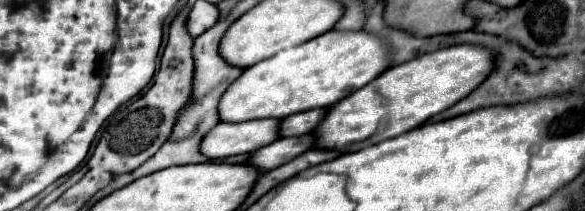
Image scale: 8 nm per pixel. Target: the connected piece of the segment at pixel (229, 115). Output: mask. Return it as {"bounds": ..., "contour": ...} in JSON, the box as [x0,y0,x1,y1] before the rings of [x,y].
{"bounds":[220,31,390,121],"contour":[[[328,31],[244,69],[244,75],[220,97],[220,121],[284,119],[312,107],[330,107],[368,85],[388,67],[390,51],[380,37],[366,31]]]}

